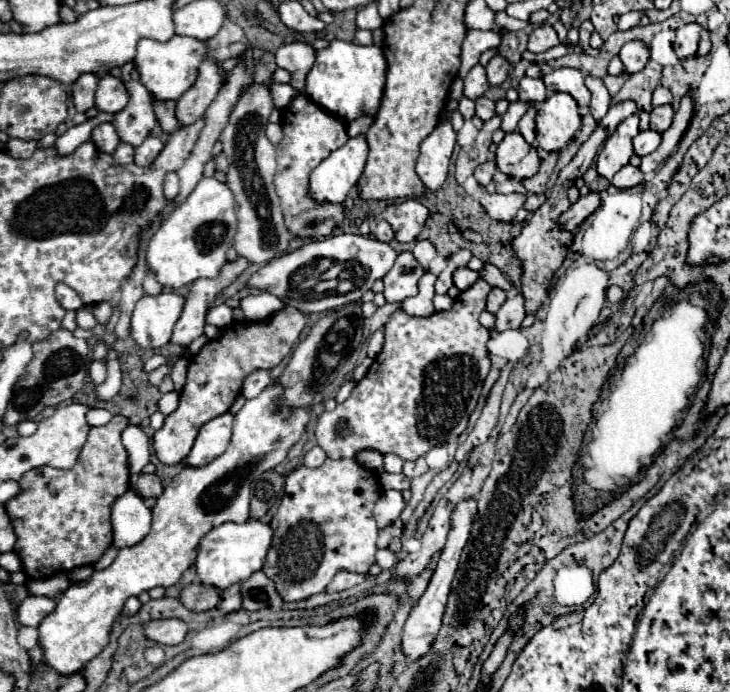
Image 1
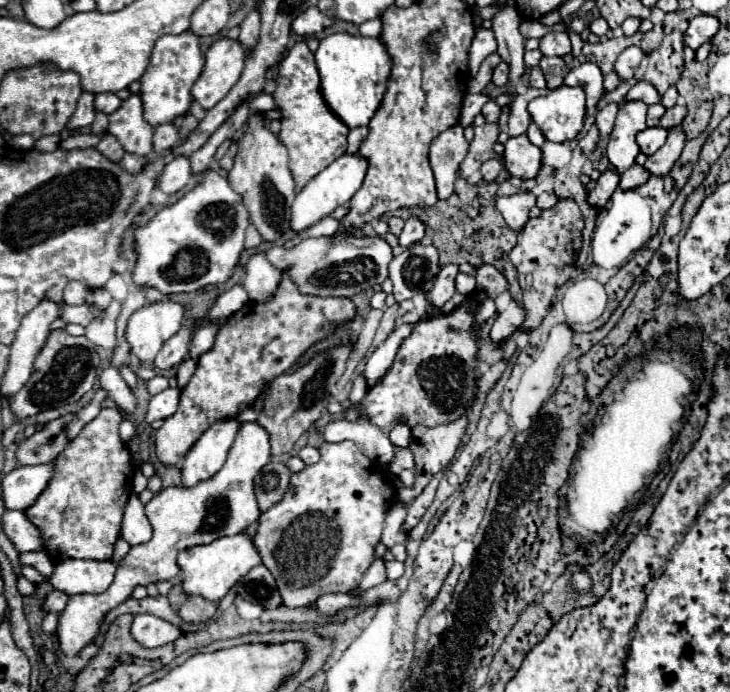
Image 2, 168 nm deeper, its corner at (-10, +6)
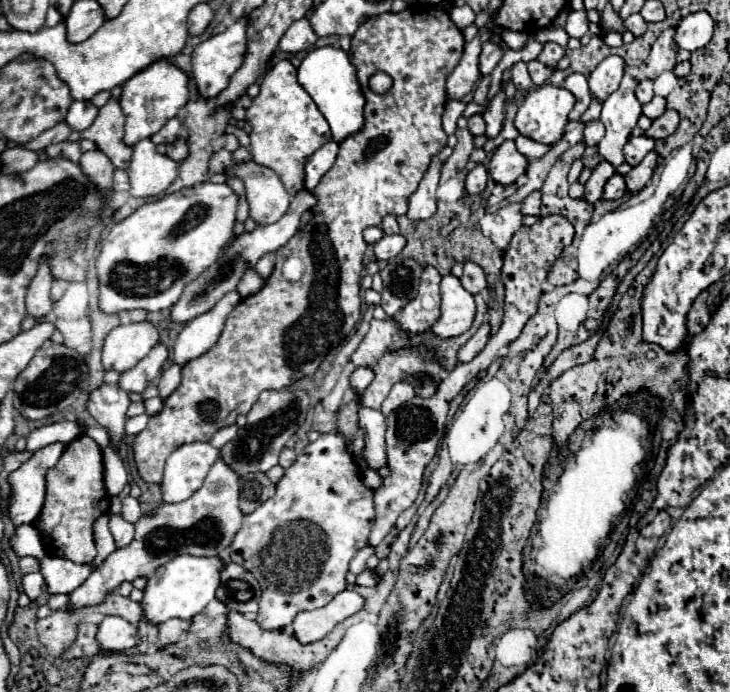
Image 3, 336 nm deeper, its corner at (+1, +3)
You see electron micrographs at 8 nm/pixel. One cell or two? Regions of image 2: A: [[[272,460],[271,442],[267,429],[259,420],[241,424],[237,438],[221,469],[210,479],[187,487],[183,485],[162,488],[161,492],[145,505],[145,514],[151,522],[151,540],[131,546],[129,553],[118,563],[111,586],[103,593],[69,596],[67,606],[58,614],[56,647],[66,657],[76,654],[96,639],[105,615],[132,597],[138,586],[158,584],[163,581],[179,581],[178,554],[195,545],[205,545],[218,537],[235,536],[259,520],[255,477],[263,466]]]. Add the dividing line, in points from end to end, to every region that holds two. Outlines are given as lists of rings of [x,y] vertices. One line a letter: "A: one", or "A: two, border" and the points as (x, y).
A: one

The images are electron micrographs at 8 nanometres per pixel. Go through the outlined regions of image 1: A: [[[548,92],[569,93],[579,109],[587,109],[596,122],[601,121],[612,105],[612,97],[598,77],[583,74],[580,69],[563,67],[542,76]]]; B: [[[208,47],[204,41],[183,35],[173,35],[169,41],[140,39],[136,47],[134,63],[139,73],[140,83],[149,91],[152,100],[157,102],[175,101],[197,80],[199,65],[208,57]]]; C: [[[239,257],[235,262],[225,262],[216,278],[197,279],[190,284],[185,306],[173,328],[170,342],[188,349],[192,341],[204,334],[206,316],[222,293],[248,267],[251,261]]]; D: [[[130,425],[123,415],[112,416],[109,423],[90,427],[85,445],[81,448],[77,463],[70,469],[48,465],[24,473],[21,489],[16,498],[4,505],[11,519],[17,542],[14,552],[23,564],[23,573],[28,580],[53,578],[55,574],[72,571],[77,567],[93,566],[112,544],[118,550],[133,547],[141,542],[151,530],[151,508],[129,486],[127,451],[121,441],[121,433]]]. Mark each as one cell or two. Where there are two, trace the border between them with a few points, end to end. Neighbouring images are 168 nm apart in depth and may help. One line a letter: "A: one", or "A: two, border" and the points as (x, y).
A: two, border (586, 74), (584, 76), (584, 83), (590, 93), (589, 103), (586, 108)
B: one
C: one
D: two, border (129, 488), (110, 506), (112, 543)

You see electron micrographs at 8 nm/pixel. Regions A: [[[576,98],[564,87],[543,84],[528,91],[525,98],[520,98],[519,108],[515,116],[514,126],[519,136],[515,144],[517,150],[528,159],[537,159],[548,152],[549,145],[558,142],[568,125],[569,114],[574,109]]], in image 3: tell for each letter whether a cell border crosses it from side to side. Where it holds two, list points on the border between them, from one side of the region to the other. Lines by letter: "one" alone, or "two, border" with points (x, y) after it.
A: two, border (519, 135), (526, 135), (531, 139), (548, 145)

